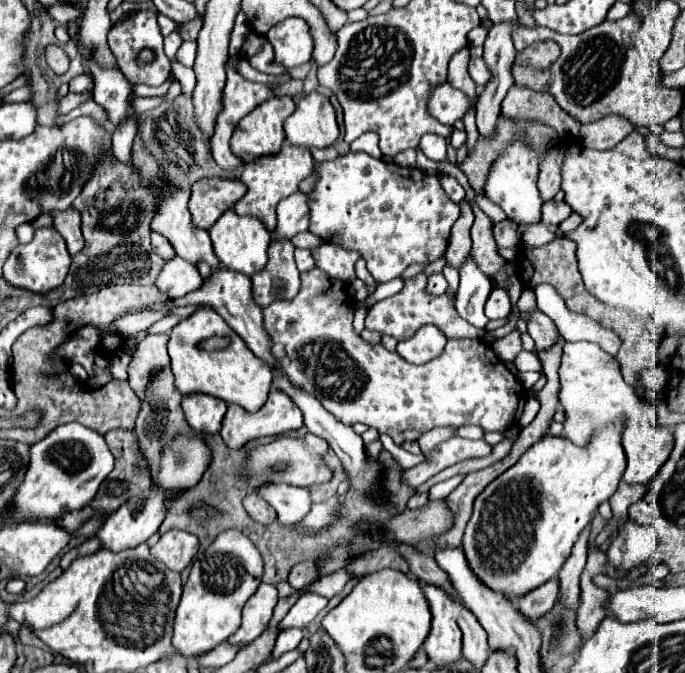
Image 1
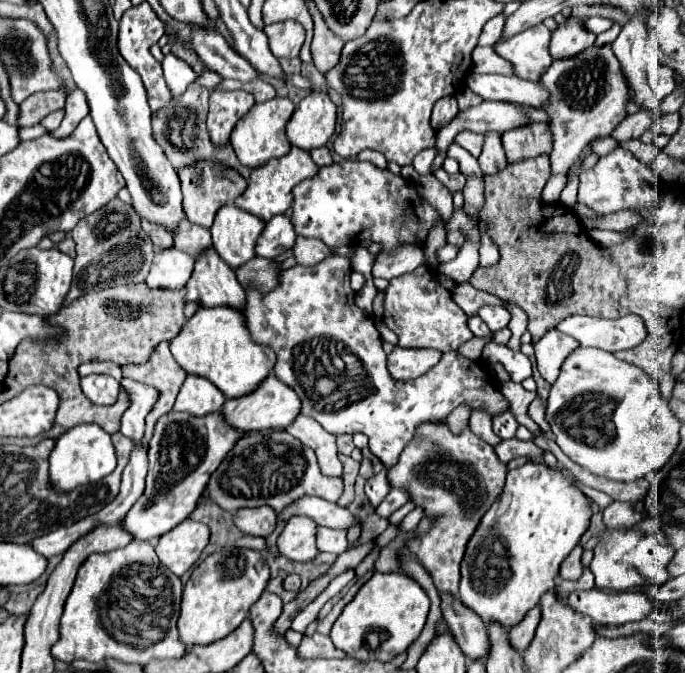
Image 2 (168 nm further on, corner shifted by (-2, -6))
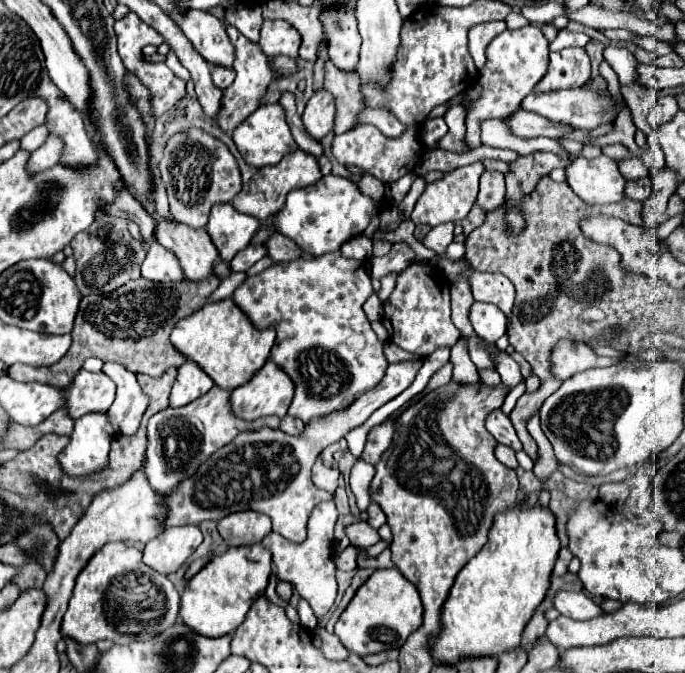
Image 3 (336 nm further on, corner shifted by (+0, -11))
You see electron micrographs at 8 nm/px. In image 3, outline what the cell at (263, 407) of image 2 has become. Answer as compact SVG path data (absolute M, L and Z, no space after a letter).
M267 361L249 383L231 391L231 411L239 419L255 421L261 417L285 417L293 399L291 379L273 363Z

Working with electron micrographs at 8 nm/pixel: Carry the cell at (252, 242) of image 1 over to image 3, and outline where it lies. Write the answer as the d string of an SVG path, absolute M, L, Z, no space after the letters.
M219 203L211 209L205 229L217 247L219 257L229 263L233 255L251 243L259 227L261 223L257 223L257 219L235 211L231 203Z

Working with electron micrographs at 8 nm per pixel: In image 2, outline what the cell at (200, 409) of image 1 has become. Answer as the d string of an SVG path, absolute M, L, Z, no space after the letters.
M191 374L185 378L173 408L179 412L203 416L207 412L221 410L223 402L225 402L225 396L217 386L213 386L207 378L199 378Z

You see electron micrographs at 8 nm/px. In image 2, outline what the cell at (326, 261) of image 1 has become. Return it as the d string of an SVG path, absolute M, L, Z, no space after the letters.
M303 236L295 238L295 244L291 250L293 250L297 264L301 264L301 266L315 266L315 262L319 262L321 258L331 256L329 246L325 246L319 240L311 240L311 238L303 238Z

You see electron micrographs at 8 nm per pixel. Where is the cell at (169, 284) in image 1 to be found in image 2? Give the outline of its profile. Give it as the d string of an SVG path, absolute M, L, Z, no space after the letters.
M157 248L151 270L145 278L151 288L169 288L181 290L187 284L187 278L193 270L193 256L183 250L173 248Z

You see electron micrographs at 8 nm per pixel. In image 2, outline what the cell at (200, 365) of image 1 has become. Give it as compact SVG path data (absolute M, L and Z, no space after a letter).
M229 306L199 308L171 340L171 354L187 374L211 380L225 398L237 398L255 390L261 378L271 374L275 364L275 352L271 346L253 342L245 326L245 316Z

